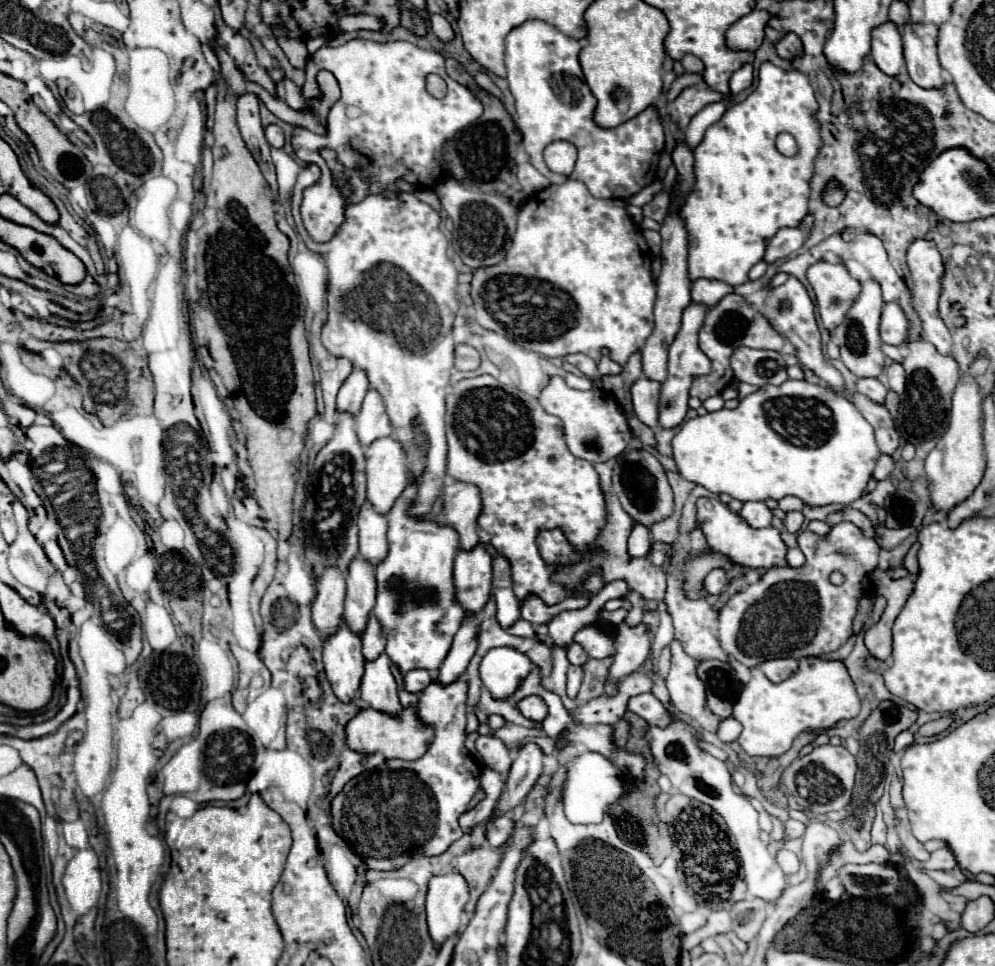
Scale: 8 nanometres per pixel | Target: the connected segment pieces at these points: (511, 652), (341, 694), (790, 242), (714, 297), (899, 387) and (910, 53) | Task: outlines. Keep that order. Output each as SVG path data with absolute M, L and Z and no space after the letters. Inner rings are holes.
M502 646L492 648L482 658L480 678L494 698L508 698L516 692L516 688L530 674L530 670L532 662L526 654L510 646Z
M346 624L336 634L324 640L324 670L334 694L342 702L358 698L358 682L362 682L362 656L360 636L352 634Z
M806 216L804 222L802 222L798 228L782 228L782 230L778 230L776 236L770 238L770 242L768 242L768 246L766 246L766 256L764 256L764 260L766 260L768 264L772 264L774 260L786 258L786 256L790 256L792 252L796 252L796 250L804 244L810 226L812 226L812 216Z
M696 280L692 286L692 300L694 302L702 302L702 306L714 306L722 296L730 294L732 286L718 282L718 280Z
M890 362L890 366L886 366L886 376L890 382L890 390L902 394L904 386L906 386L906 376L904 376L904 368L900 362Z
M902 24L906 68L910 78L922 88L942 88L946 84L940 74L942 66L936 56L936 36L938 28L934 24Z

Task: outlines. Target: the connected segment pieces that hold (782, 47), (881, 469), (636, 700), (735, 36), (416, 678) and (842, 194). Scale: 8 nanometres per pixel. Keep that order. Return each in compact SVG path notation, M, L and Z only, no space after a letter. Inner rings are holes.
M784 34L782 40L776 44L776 52L784 60L796 60L802 58L802 42L796 34Z
M882 454L882 456L878 458L876 468L874 468L874 478L876 478L876 480L888 478L890 472L892 472L892 468L894 468L894 458L888 456L888 454Z
M646 692L646 694L630 698L628 708L630 708L630 712L642 716L648 724L658 726L658 728L666 728L672 722L668 710L662 706L662 702L652 692Z
M752 10L746 18L740 18L728 28L728 46L738 50L758 50L764 40L766 22L770 22L770 14L766 14L766 10Z
M410 670L404 676L404 688L412 694L420 694L432 682L432 674L428 670Z
M828 182L826 190L822 192L822 202L826 206L838 206L838 204L842 204L842 198L846 198L846 190L842 190L842 186L838 186L838 182Z

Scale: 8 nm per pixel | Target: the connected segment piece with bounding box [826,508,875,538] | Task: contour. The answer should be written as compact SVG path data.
M845 508L844 510L834 512L834 514L830 514L830 516L826 518L826 522L828 522L830 526L838 524L840 520L852 522L862 531L864 536L868 538L874 538L875 536L875 529L872 525L872 522L866 515L858 510Z

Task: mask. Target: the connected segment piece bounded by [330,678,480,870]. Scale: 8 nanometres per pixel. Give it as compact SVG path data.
M460 678L450 686L440 686L432 682L418 700L418 718L434 730L434 742L428 746L426 754L414 762L406 760L386 760L372 772L362 772L352 778L344 790L332 800L332 826L334 832L348 842L354 854L358 854L364 864L372 870L398 870L408 862L408 856L438 856L458 840L464 832L458 826L458 818L468 810L468 802L480 788L480 766L466 750L466 682Z

